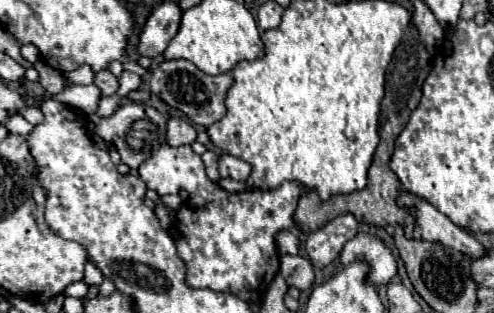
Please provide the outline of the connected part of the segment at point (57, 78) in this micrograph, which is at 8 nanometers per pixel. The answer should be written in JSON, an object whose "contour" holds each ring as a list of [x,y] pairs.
{"contour":[[[38,61],[38,63],[32,63],[32,67],[36,67],[40,71],[40,85],[50,93],[50,95],[56,95],[60,93],[64,87],[62,87],[62,75],[52,69],[50,65],[44,65],[44,61]]]}

